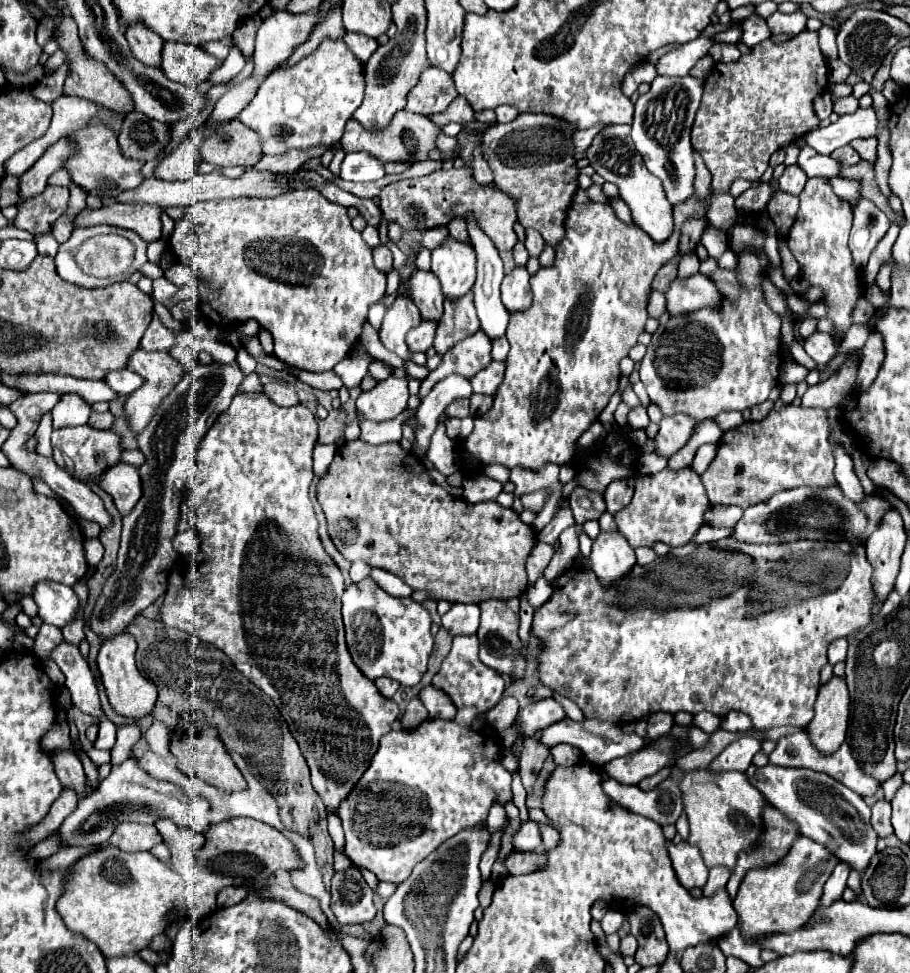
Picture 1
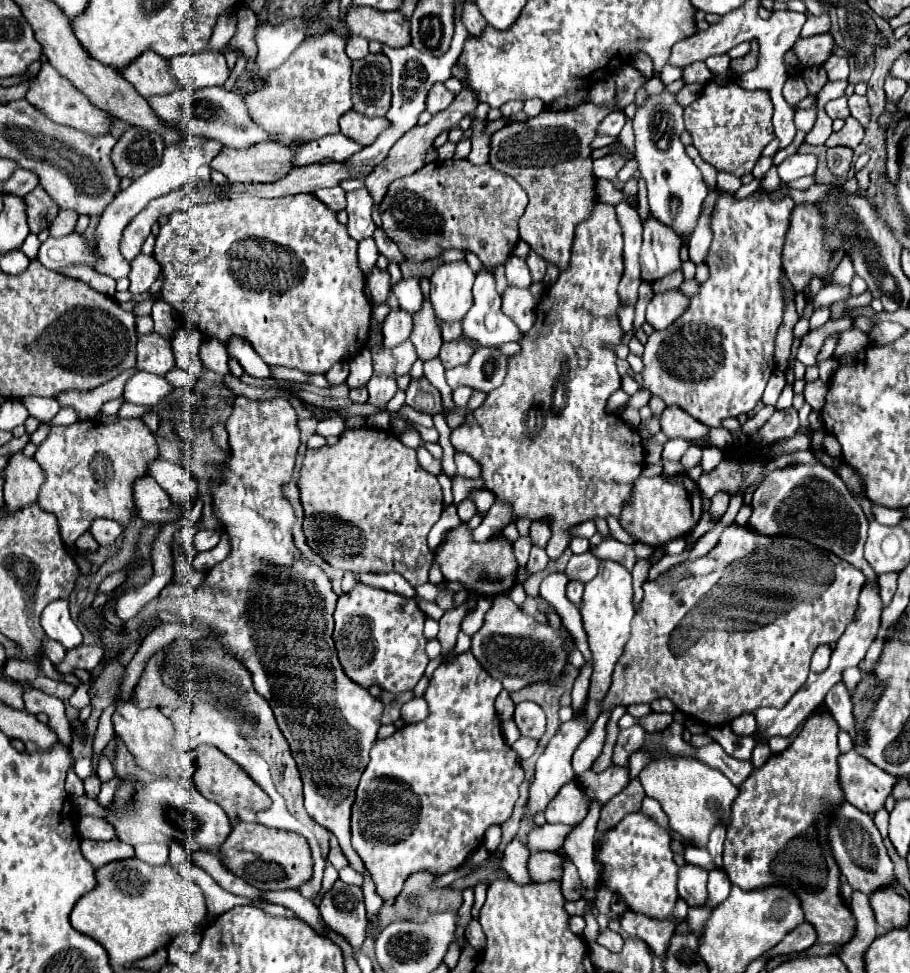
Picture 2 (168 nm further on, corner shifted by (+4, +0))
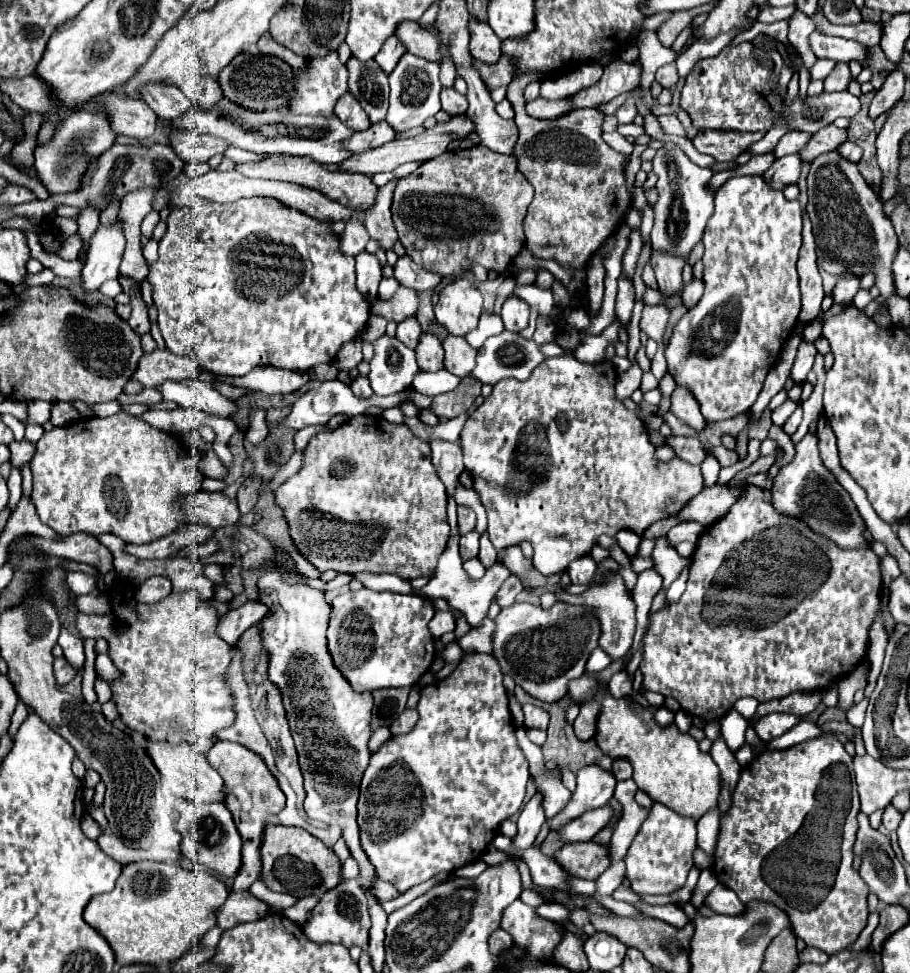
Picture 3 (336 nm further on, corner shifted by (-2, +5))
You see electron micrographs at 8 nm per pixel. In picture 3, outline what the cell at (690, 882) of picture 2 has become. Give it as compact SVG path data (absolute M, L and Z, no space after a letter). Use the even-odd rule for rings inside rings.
M716 886L704 900L704 904L718 912L718 914L726 914L726 916L738 916L746 910L746 906L738 900L738 896L732 890L726 890L726 886Z

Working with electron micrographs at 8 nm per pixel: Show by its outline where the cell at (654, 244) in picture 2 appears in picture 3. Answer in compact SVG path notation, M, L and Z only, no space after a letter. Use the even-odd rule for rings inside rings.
M652 252L650 262L652 262L652 268L656 272L660 294L666 298L678 296L684 288L682 268L686 262L682 258L676 258L672 254L662 254L662 252Z

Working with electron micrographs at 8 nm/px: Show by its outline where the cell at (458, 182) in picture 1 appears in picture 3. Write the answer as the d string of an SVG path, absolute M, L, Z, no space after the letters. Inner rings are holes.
M478 144L468 150L444 152L424 162L410 176L402 178L394 190L392 220L406 254L426 270L432 270L440 276L460 276L472 270L474 264L480 264L486 270L502 274L524 248L522 220L530 202L532 186L518 170L516 158L490 152L486 146Z

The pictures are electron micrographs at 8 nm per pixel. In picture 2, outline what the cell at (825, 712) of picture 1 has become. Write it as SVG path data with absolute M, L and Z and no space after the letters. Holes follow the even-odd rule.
M814 711L806 721L798 737L792 741L792 745L772 755L764 767L756 769L744 785L740 785L740 795L732 805L732 821L728 827L726 843L724 843L724 871L728 873L728 879L732 885L738 885L740 889L758 889L774 883L784 883L790 887L806 885L818 891L818 895L810 895L808 905L804 905L806 921L810 921L818 933L820 943L848 943L852 933L856 931L856 919L852 911L846 911L846 905L840 897L840 869L830 853L826 827L830 823L832 813L836 813L838 805L844 801L844 793L838 785L838 723L832 717L830 711Z

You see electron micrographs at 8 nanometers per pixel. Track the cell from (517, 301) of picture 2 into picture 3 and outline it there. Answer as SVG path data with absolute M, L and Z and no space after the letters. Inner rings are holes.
M510 296L504 306L502 306L502 322L504 328L510 332L520 332L528 326L528 316L530 316L530 306L526 302L522 302L516 296Z

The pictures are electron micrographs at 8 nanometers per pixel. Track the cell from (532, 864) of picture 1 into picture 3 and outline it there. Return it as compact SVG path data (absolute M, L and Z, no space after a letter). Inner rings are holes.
M574 842L556 854L556 862L576 878L596 880L610 866L610 850L596 842Z

